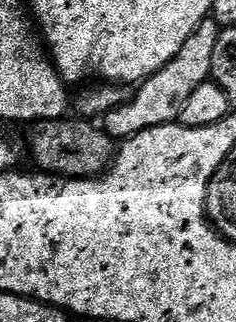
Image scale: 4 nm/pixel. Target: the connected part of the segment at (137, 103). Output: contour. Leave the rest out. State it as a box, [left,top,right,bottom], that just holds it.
[102,18,220,142]

